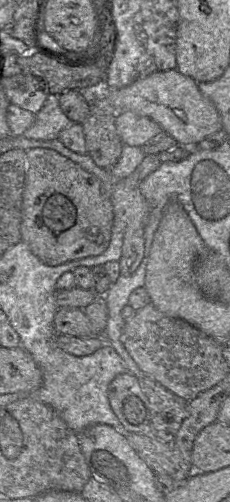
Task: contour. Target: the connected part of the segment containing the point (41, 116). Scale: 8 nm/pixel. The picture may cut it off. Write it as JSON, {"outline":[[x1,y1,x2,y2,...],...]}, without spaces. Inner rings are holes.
{"outline":[[50,95,46,104,35,114,33,125,22,135,33,140,52,140,72,122,58,104,58,95]]}

